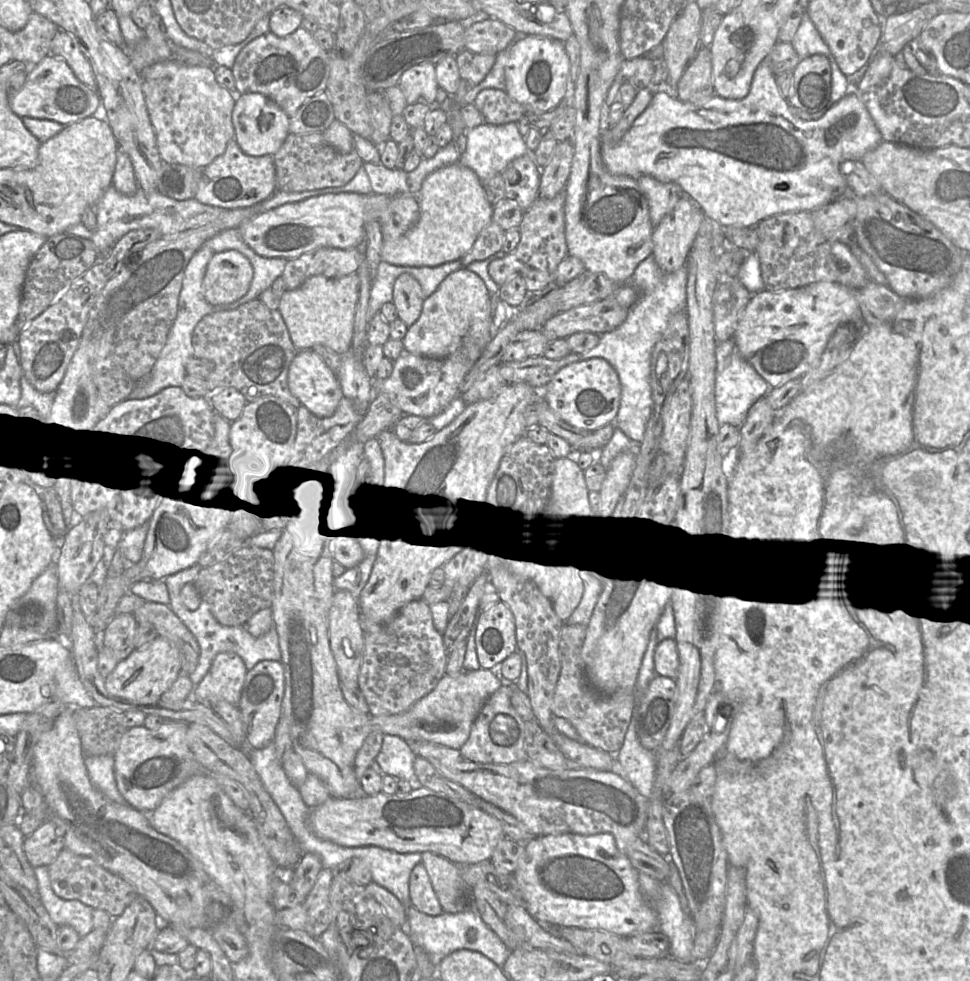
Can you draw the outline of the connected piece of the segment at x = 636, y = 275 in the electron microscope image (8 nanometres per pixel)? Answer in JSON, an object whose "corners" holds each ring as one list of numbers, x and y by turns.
{"corners":[[652,255,638,264,628,283,634,287,639,294,637,301,628,309,625,321,615,330,600,335,600,341,596,347,581,354,581,360,592,358,603,358,607,360,616,370,621,383,621,400,618,413,612,423,621,430,632,441,642,443,646,427,652,412,651,391,651,356,652,351,667,328,670,318,677,312,685,310,686,307,686,282,687,272,681,267,673,273,663,273,658,267]]}

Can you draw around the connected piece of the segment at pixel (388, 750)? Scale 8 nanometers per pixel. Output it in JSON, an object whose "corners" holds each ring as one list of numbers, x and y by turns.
{"corners":[[384,735,381,750,374,762,380,766,384,775,406,781,412,786,419,783,414,770,416,756,411,745,404,739]]}

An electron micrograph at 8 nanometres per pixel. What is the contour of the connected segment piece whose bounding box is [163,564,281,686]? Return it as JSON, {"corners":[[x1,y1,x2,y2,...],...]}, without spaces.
{"corners":[[195,564,191,567,180,570,172,575,167,576,163,581,168,589,170,604,169,606,179,619,188,627,194,635,200,647,200,655,195,670,189,675,190,679,197,686,205,674,208,672,213,659,219,653,233,652,239,655,248,670,252,669,258,662,263,660,281,660,281,652,279,648,279,637,274,626,269,632,261,637,252,636,244,625,240,626,224,626,220,624,210,611,209,604,202,600,200,606,196,610,190,610,185,605,182,598,182,588,187,583,193,583,196,580,201,566]]}

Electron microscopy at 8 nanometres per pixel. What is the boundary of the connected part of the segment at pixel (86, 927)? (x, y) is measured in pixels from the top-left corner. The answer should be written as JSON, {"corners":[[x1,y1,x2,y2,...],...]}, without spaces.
{"corners":[[38,866,33,870,38,886,38,898,51,920,57,926,73,927,80,937,90,933,94,929,92,916,94,909,77,900,58,897,51,887,47,866]]}

